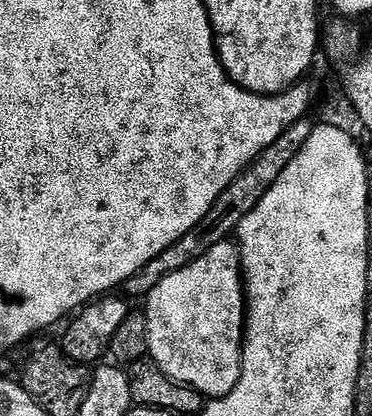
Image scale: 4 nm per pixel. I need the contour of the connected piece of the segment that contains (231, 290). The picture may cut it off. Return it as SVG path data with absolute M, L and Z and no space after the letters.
M233 240L214 241L200 259L160 277L144 298L148 323L148 357L165 377L194 389L203 398L226 397L242 374L242 335L244 332L244 282L240 276L238 246Z

